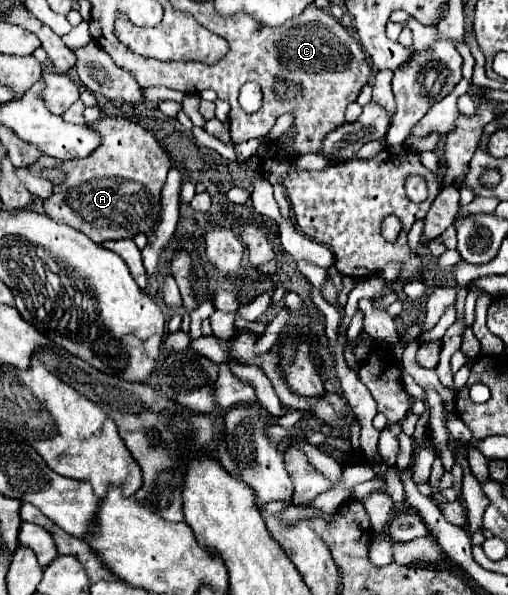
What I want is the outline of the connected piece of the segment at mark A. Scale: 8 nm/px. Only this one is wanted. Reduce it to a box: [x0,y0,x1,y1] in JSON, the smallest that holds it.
[28,115,172,243]

